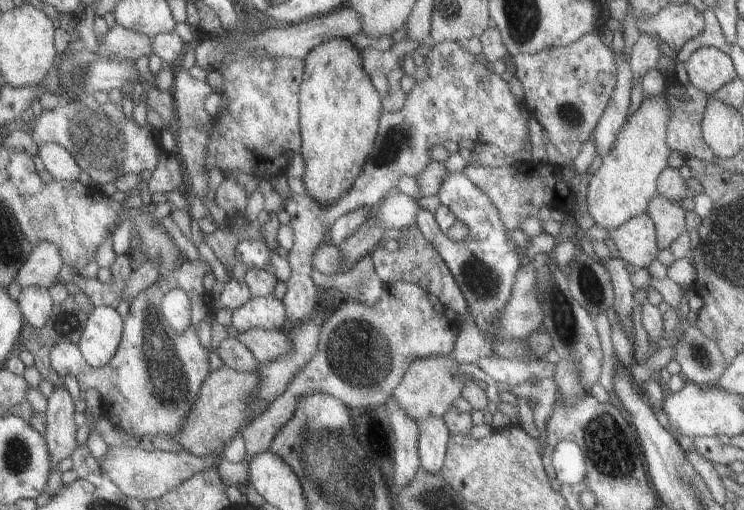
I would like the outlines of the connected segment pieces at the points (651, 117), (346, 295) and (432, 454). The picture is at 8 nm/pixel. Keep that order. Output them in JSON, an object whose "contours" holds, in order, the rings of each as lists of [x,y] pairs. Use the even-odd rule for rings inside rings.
{"contours":[[[[646,97],[640,108],[626,119],[617,132],[602,166],[591,174],[586,192],[588,214],[599,228],[610,231],[632,217],[647,212],[650,200],[657,195],[657,178],[668,166],[668,158],[672,154],[666,142],[670,117],[671,110],[664,97]]],[[[370,255],[361,258],[345,273],[327,275],[314,271],[311,279],[317,289],[333,289],[340,293],[341,301],[360,301],[368,306],[378,302],[386,287],[378,278]]],[[[427,416],[419,422],[417,449],[419,466],[425,471],[438,473],[443,467],[451,432],[443,417]]]]}

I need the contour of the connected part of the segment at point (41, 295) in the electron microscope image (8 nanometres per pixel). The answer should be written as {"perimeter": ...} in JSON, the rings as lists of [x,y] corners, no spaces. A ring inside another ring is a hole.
{"perimeter":[[[34,285],[22,290],[18,302],[23,308],[28,324],[38,328],[44,328],[48,324],[56,305],[49,288]]]}

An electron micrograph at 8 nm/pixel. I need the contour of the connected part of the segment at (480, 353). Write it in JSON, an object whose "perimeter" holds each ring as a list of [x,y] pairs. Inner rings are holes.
{"perimeter":[[[469,310],[465,315],[460,315],[464,319],[460,326],[459,335],[454,343],[454,350],[451,356],[461,365],[473,363],[477,358],[498,356],[491,348],[487,338],[477,328]]]}

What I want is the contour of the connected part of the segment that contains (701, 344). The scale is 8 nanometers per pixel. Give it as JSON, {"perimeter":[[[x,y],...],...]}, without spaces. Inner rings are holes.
{"perimeter":[[[687,319],[682,322],[682,334],[678,337],[678,342],[674,348],[674,360],[681,366],[679,376],[686,382],[690,381],[697,385],[705,384],[715,386],[721,374],[726,370],[728,364],[725,363],[717,342],[711,341],[694,324]]]}

